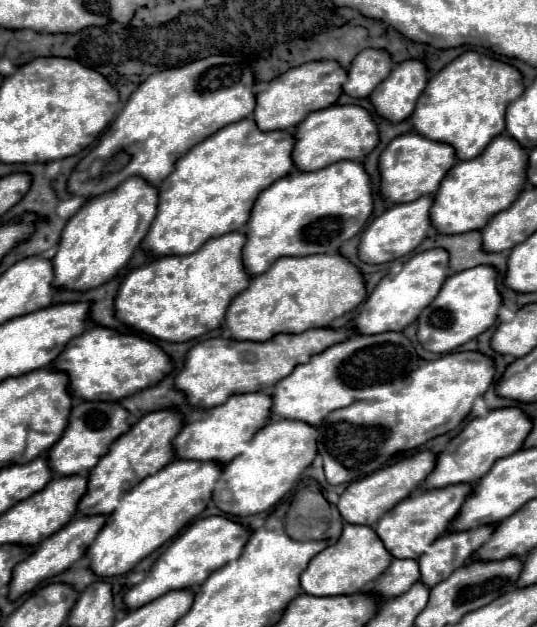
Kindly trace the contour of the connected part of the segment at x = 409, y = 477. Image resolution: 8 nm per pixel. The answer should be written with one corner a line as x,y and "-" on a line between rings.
425,449
411,457
401,459
389,467
383,467
359,481
353,481
345,489
345,493
339,497
339,503
337,503
341,517
347,523
375,527
375,523
379,521
379,515
383,515
383,511
391,511
391,507
395,507
395,503
401,503
415,489
419,489
419,483
423,483
423,479
427,479
427,475
431,475
431,467
435,467
435,453

